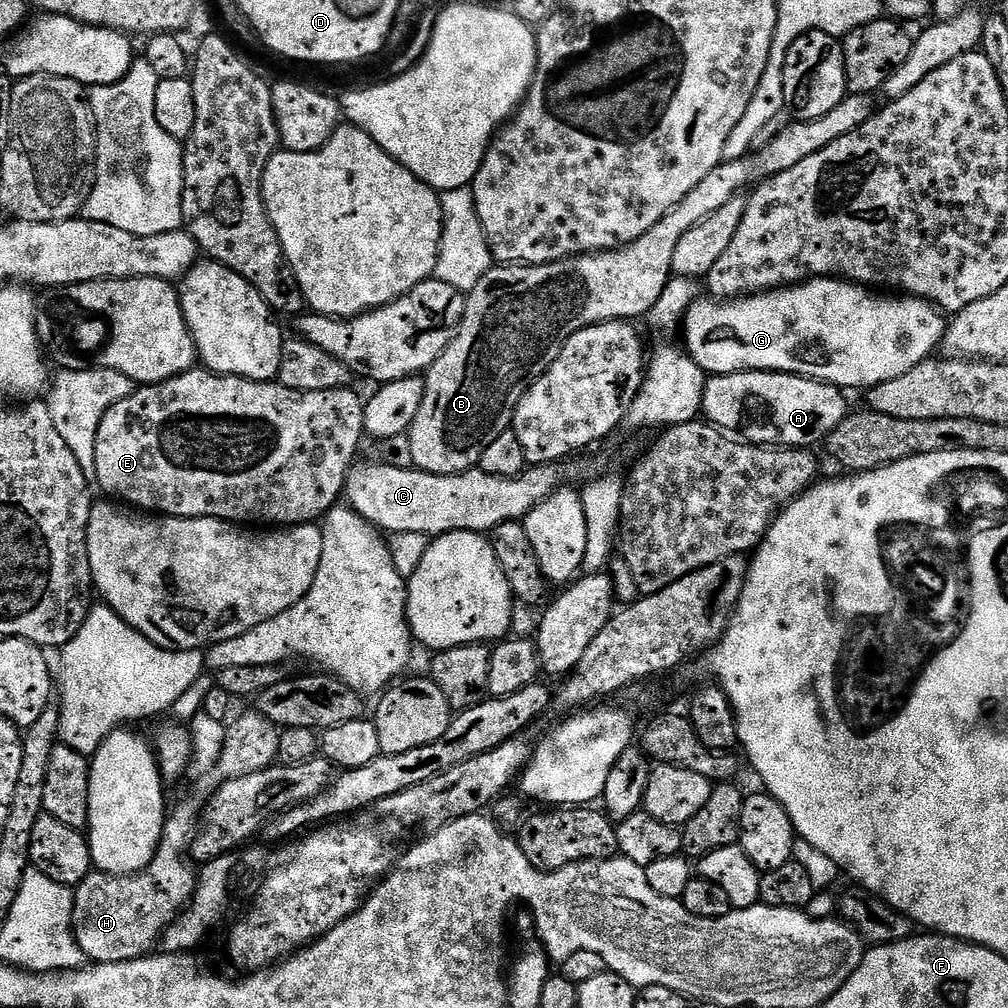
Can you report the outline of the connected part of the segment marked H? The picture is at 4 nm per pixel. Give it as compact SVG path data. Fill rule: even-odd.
M192 796L184 800L176 809L171 809L165 819L164 832L160 836L160 847L154 858L143 872L135 876L109 876L106 872L93 870L82 883L75 885L74 899L76 905L72 911L72 931L76 934L76 941L85 957L97 964L117 964L127 960L139 960L141 956L151 953L152 948L161 943L166 929L172 925L178 913L187 908L189 901L196 892L198 883L197 869L187 864L190 860L190 845L198 832L198 825L202 820L202 800Z

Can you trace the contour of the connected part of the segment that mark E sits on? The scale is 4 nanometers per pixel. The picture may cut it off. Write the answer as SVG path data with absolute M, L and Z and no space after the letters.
M193 370L184 372L180 376L175 376L169 380L163 380L160 384L146 384L137 387L132 395L126 397L122 402L118 402L109 410L108 413L102 418L102 422L98 426L98 434L96 435L96 445L94 446L94 454L96 455L96 473L98 474L98 488L99 491L105 492L105 497L119 498L125 505L137 504L137 509L147 510L152 514L163 514L165 516L209 516L215 520L231 520L233 524L241 526L295 526L298 524L310 524L319 521L321 518L328 515L331 508L337 507L339 498L341 499L342 493L346 488L346 481L348 473L353 467L354 461L357 459L356 451L360 448L360 439L365 439L366 433L364 431L364 405L365 401L360 400L360 396L356 392L352 392L351 387L335 388L334 390L322 390L321 392L299 392L298 390L290 390L283 388L278 382L261 382L258 380L243 380L241 376L222 376L215 372L207 370Z

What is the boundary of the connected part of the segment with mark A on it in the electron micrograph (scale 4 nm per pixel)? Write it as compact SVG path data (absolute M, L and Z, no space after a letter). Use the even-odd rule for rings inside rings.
M735 372L734 374L726 374L725 376L712 376L711 379L705 383L704 407L702 412L706 417L707 423L714 424L718 428L723 428L725 430L741 428L741 430L744 431L742 436L745 441L761 446L776 446L781 444L790 448L808 448L812 446L815 440L823 441L849 416L850 407L848 408L848 400L844 396L847 396L845 389L837 388L836 385L828 384L824 380L813 380L811 376L795 376L792 372Z

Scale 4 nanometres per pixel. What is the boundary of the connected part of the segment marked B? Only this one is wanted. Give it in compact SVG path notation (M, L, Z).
M865 94L862 96L845 95L842 102L838 102L838 106L834 106L834 110L830 110L830 114L826 114L817 120L801 120L799 122L791 122L764 149L753 151L751 154L744 156L741 160L729 160L721 163L719 168L710 170L710 174L706 174L706 178L702 178L702 182L698 182L698 186L694 186L694 190L690 190L690 194L686 194L686 198L682 198L682 202L678 202L678 206L674 206L674 210L670 210L662 218L658 218L658 222L654 222L654 226L650 226L650 230L646 230L646 234L642 234L642 238L638 238L633 244L628 244L624 248L609 250L606 252L598 252L595 254L585 254L582 256L574 256L566 260L556 260L552 264L529 264L527 266L494 266L484 277L482 282L478 282L478 286L474 286L472 291L467 293L466 299L468 305L464 311L464 321L458 330L458 334L454 338L454 342L450 342L450 346L444 353L437 358L432 367L426 373L424 380L424 397L422 398L422 406L418 406L418 414L414 418L411 428L406 433L406 441L408 440L408 452L412 455L411 463L419 468L422 472L432 472L436 476L458 476L462 472L471 472L479 465L482 454L486 454L486 446L490 446L490 442L494 442L494 438L498 438L498 434L509 431L512 428L512 419L516 416L516 407L518 402L522 402L522 398L526 394L526 390L530 390L530 386L538 378L542 378L542 374L554 362L554 358L558 358L558 354L562 354L562 346L568 341L573 334L583 328L589 328L595 324L605 324L611 320L631 320L635 321L636 316L640 318L647 317L649 310L654 306L654 302L658 302L658 298L662 294L662 290L666 290L669 280L672 279L674 273L672 271L672 259L674 258L674 250L678 247L678 242L682 242L682 236L686 234L686 230L690 230L694 226L698 226L698 222L702 222L706 218L710 218L710 214L714 214L714 210L722 210L722 206L726 206L726 202L730 202L730 198L734 198L745 190L747 184L751 186L757 185L773 176L782 174L786 170L790 170L794 166L798 166L798 162L802 162L802 158L810 158L810 154L818 154L818 150L822 150L826 146L830 146L830 142L838 142L838 138L842 138L846 134L850 134L854 130L858 130L858 126L865 124L874 115L874 107L872 108L873 97Z

